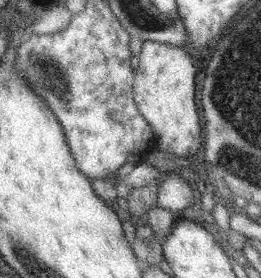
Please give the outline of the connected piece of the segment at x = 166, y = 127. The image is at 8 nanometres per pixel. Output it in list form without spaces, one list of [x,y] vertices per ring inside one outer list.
[[[155,41],[144,42],[135,77],[135,102],[155,129],[156,143],[162,151],[172,153],[182,163],[194,157],[202,147],[202,119],[196,101],[198,67],[186,49],[189,48]]]

